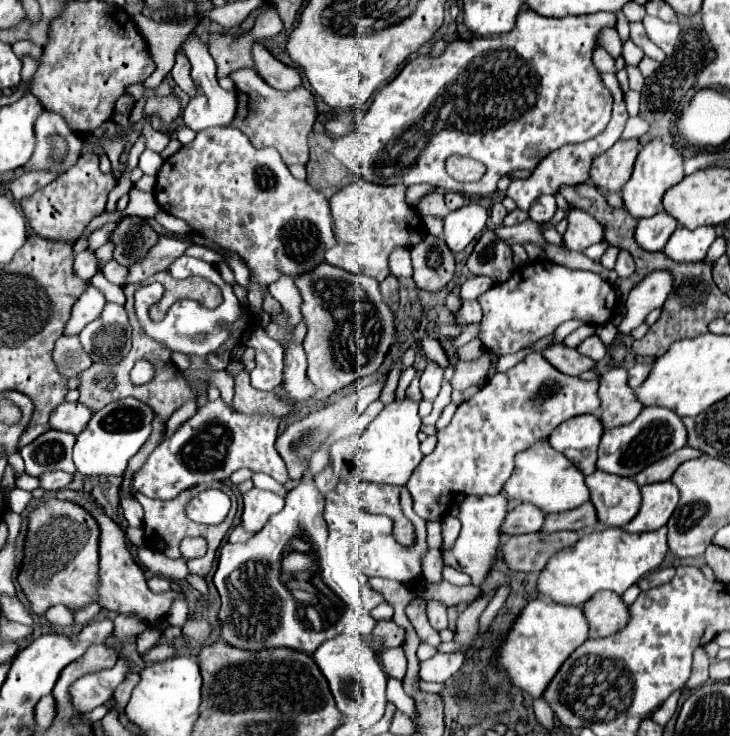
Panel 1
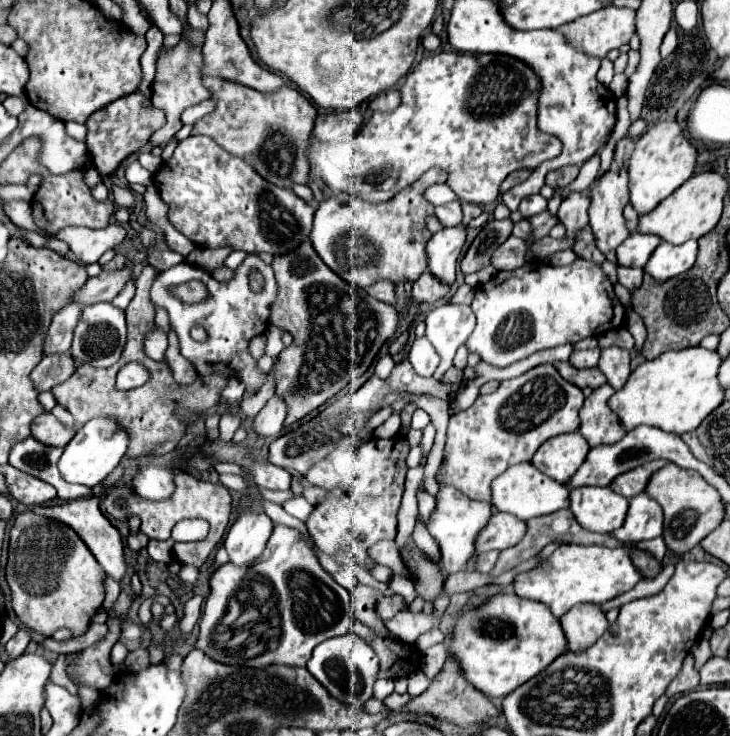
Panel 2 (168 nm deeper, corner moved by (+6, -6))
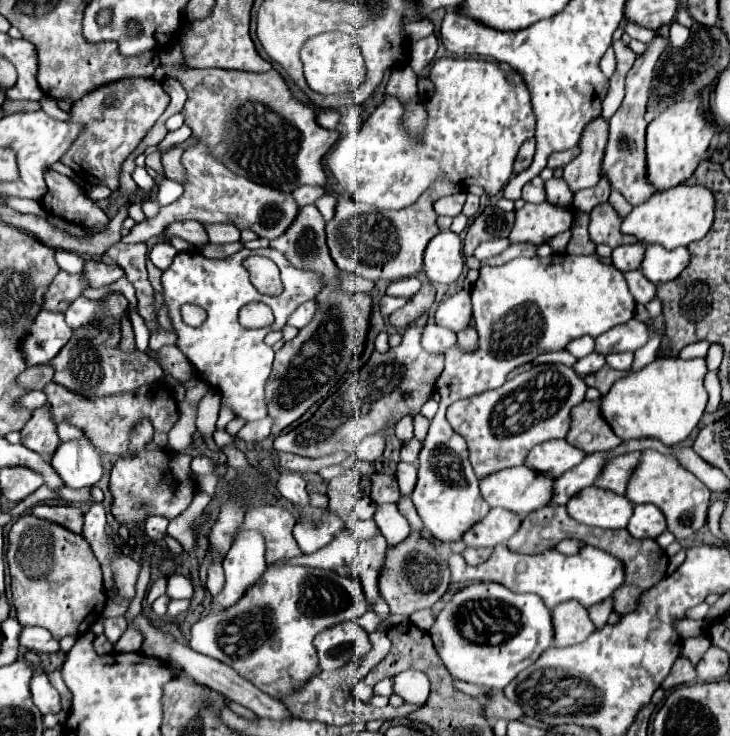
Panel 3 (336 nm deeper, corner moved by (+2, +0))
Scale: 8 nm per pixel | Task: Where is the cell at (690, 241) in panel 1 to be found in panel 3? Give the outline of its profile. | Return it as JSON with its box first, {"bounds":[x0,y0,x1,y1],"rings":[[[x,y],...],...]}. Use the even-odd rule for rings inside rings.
{"bounds":[642,244,690,282],"rings":[[[660,244],[646,246],[646,254],[642,260],[642,274],[650,282],[668,282],[674,280],[690,262],[688,248],[666,250]]]}

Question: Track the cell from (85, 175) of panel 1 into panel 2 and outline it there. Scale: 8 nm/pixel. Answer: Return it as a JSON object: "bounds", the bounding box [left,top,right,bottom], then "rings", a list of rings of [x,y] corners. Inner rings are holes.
{"bounds":[32,170,114,236],"rings":[[[72,170],[66,174],[50,174],[44,172],[42,174],[42,184],[40,190],[36,192],[34,200],[32,200],[32,216],[36,226],[54,236],[58,230],[66,228],[66,226],[86,226],[86,228],[104,228],[108,226],[110,216],[114,214],[114,206],[110,200],[106,202],[96,202],[90,194],[90,188],[84,184],[80,170]]]}

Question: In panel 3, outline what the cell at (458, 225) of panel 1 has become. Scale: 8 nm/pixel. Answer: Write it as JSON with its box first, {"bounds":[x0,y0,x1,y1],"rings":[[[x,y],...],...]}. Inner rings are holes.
{"bounds":[424,232,462,286],"rings":[[[438,232],[424,252],[424,274],[432,284],[450,286],[462,274],[462,240],[456,232]]]}

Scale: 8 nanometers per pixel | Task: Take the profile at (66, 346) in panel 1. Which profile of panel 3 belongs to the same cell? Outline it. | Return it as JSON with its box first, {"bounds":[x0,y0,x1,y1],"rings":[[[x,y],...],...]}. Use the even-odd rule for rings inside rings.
{"bounds":[18,364,54,390],"rings":[[[50,364],[28,366],[26,372],[18,376],[18,384],[22,384],[28,390],[42,390],[48,382],[52,382],[52,378],[54,378],[54,368],[50,368]]]}

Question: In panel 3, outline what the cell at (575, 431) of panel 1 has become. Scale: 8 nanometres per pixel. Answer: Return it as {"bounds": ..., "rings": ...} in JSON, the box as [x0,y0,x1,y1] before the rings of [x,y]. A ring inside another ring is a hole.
{"bounds":[526,438,586,478],"rings":[[[556,438],[532,448],[526,458],[526,466],[536,472],[544,472],[552,478],[558,478],[576,464],[580,464],[584,456],[586,454],[580,448],[568,444],[564,438]]]}

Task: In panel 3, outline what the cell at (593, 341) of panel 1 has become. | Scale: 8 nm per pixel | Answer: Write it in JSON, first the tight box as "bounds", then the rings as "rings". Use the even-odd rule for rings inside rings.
{"bounds":[574,352,606,376],"rings":[[[592,352],[584,358],[580,358],[576,364],[574,364],[574,370],[580,374],[580,376],[586,376],[590,372],[596,372],[598,368],[602,368],[606,362],[604,362],[604,356],[598,354],[598,352]]]}

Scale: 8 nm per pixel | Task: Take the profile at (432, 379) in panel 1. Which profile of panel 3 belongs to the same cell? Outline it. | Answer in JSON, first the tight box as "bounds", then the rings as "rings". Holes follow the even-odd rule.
{"bounds":[422,322,456,354],"rings":[[[434,322],[424,326],[422,348],[430,354],[446,354],[456,344],[456,334],[448,328],[438,328]]]}

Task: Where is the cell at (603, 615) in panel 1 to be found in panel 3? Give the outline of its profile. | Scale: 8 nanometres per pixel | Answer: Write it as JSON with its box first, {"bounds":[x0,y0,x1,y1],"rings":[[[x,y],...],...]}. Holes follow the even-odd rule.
{"bounds":[552,600,594,646],"rings":[[[578,600],[562,602],[552,610],[554,620],[554,646],[574,646],[584,642],[594,630],[594,622],[588,616],[588,610],[578,604]]]}

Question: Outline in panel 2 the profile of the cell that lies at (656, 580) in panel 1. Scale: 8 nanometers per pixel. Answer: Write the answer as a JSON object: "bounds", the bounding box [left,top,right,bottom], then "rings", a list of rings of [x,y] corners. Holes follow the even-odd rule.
{"bounds":[600,564,675,612],"rings":[[[668,564],[668,566],[664,566],[664,570],[656,576],[656,578],[648,578],[648,580],[640,580],[630,592],[626,592],[626,594],[620,594],[618,598],[614,598],[612,602],[606,602],[606,604],[602,604],[600,608],[604,610],[604,612],[608,612],[608,610],[612,610],[612,608],[620,608],[620,606],[624,606],[624,604],[628,604],[630,600],[638,600],[638,598],[644,598],[644,596],[652,596],[652,594],[658,594],[666,584],[668,584],[668,580],[670,580],[670,576],[674,574],[675,565]]]}

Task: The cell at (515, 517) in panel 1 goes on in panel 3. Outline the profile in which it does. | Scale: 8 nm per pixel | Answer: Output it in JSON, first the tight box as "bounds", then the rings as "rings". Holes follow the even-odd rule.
{"bounds":[464,508,522,548],"rings":[[[492,508],[486,518],[482,518],[478,524],[474,524],[466,536],[464,542],[472,548],[482,548],[482,546],[498,546],[506,544],[520,528],[522,518],[506,508]]]}

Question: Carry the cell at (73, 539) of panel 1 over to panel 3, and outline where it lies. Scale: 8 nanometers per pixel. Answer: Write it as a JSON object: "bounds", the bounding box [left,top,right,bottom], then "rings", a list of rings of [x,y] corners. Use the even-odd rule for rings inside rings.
{"bounds":[8,514,106,638],"rings":[[[22,514],[18,522],[12,524],[8,532],[8,568],[12,578],[12,602],[16,608],[16,618],[22,626],[42,626],[52,632],[54,638],[62,636],[82,636],[90,626],[102,618],[102,610],[106,606],[106,590],[102,584],[100,564],[90,548],[90,544],[80,536],[56,522],[40,520],[32,514]]]}

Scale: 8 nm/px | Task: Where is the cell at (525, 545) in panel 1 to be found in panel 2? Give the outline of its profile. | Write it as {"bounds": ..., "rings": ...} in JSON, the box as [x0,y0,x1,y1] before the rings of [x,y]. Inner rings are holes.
{"bounds":[476,550,498,572],"rings":[[[490,550],[486,554],[478,554],[478,560],[476,560],[476,570],[478,572],[490,572],[494,568],[498,560],[498,550]]]}

